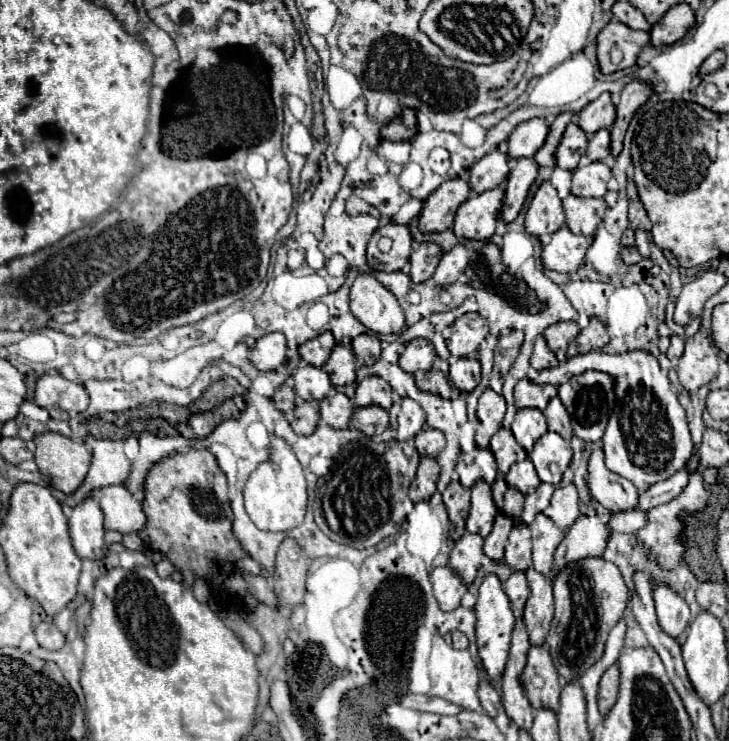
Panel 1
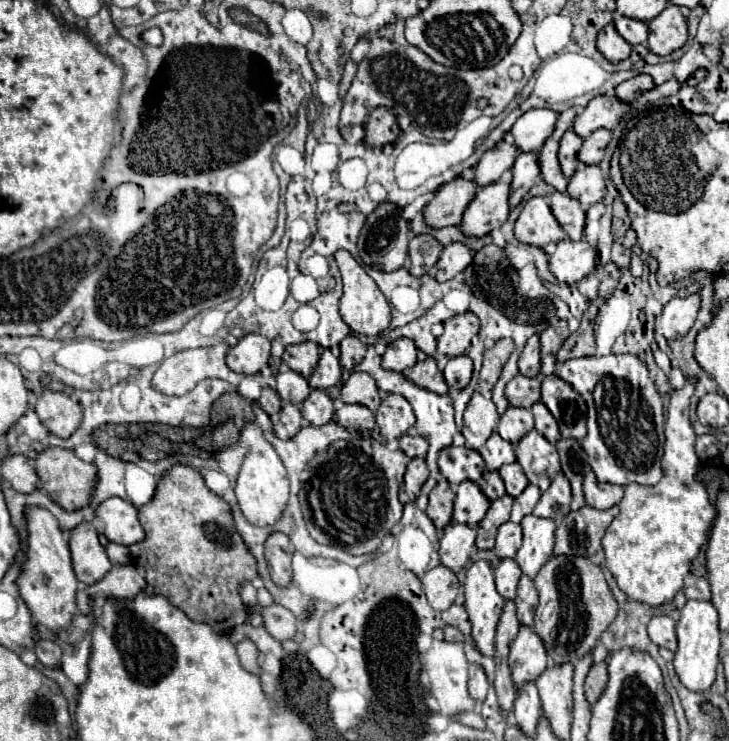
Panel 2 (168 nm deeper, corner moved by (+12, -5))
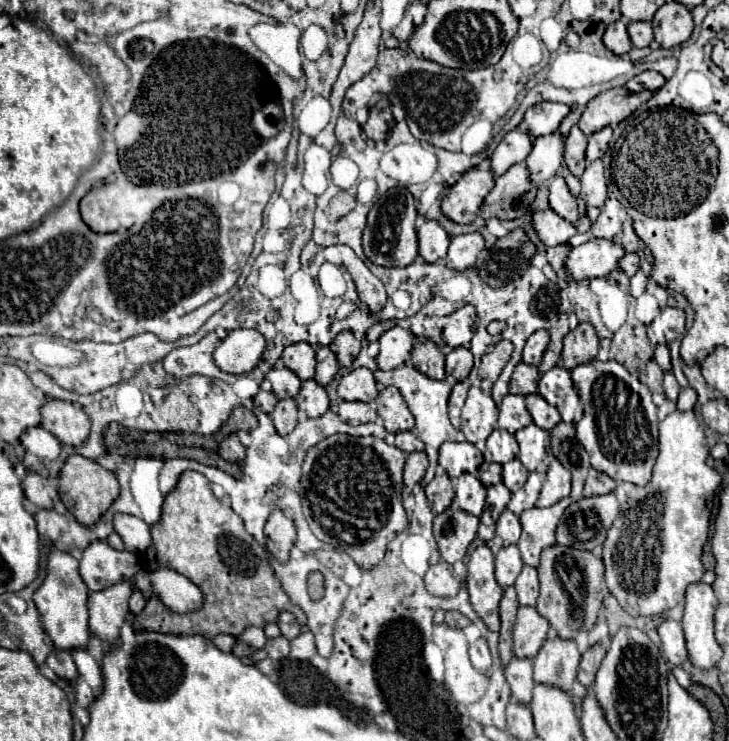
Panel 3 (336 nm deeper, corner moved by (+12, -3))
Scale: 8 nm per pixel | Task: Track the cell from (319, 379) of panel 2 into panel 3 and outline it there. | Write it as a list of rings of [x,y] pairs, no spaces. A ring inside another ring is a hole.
[[[320,346],[316,350],[316,376],[314,376],[314,380],[320,386],[326,386],[338,370],[340,370],[340,364],[338,364],[336,356],[332,354],[332,350],[328,346]]]

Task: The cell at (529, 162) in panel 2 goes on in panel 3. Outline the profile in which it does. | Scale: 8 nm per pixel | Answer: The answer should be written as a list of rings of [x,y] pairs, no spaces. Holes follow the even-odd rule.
[[[558,130],[548,136],[538,136],[532,152],[526,158],[526,164],[536,184],[560,174],[564,166],[564,136]]]

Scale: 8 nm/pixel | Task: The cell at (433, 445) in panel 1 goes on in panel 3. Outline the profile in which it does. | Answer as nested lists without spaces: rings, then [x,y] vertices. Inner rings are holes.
[[[396,432],[396,448],[404,450],[406,454],[420,452],[424,448],[424,442],[418,440],[414,432]]]

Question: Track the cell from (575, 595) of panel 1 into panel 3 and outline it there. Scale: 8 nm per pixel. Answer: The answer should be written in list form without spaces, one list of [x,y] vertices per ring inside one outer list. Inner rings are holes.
[[[550,546],[544,548],[538,566],[540,576],[540,598],[536,610],[544,616],[552,630],[558,636],[576,638],[578,632],[590,630],[596,624],[598,612],[602,608],[602,578],[604,578],[604,564],[598,556],[588,550],[576,550],[570,546]]]

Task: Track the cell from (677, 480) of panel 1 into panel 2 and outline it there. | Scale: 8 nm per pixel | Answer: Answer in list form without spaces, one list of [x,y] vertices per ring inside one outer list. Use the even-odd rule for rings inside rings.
[[[584,506],[584,510],[568,512],[556,528],[556,556],[592,556],[602,550],[602,538],[610,522],[620,514],[618,506],[608,510],[596,510]]]

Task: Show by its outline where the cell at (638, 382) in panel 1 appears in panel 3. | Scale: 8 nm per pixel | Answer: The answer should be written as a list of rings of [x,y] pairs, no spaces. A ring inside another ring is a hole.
[[[592,360],[588,364],[576,366],[572,370],[572,380],[584,406],[584,416],[576,424],[576,436],[578,436],[578,442],[584,446],[584,450],[588,452],[590,464],[618,482],[632,482],[636,486],[648,484],[652,476],[652,466],[658,456],[656,404],[652,402],[652,394],[648,392],[648,388],[640,384],[640,380],[634,378],[620,362],[614,362],[614,360],[608,360],[608,362]]]

